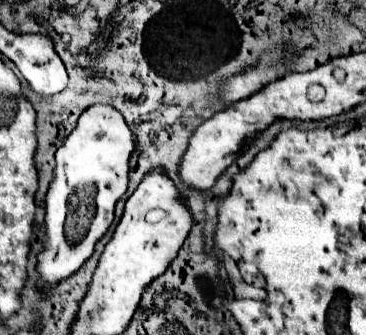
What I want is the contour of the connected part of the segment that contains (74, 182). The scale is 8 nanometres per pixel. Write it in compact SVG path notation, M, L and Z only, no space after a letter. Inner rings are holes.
M101 103L89 105L81 113L75 129L65 139L65 145L61 149L57 149L55 179L53 179L53 183L47 191L47 199L45 199L45 209L47 209L45 249L39 253L39 265L37 265L37 271L43 277L45 285L53 285L53 283L69 277L73 271L77 271L87 261L87 257L91 257L95 243L105 235L105 231L109 229L109 225L113 221L115 203L127 191L129 157L131 157L133 149L135 149L133 133L129 131L123 115L113 105L101 105Z

